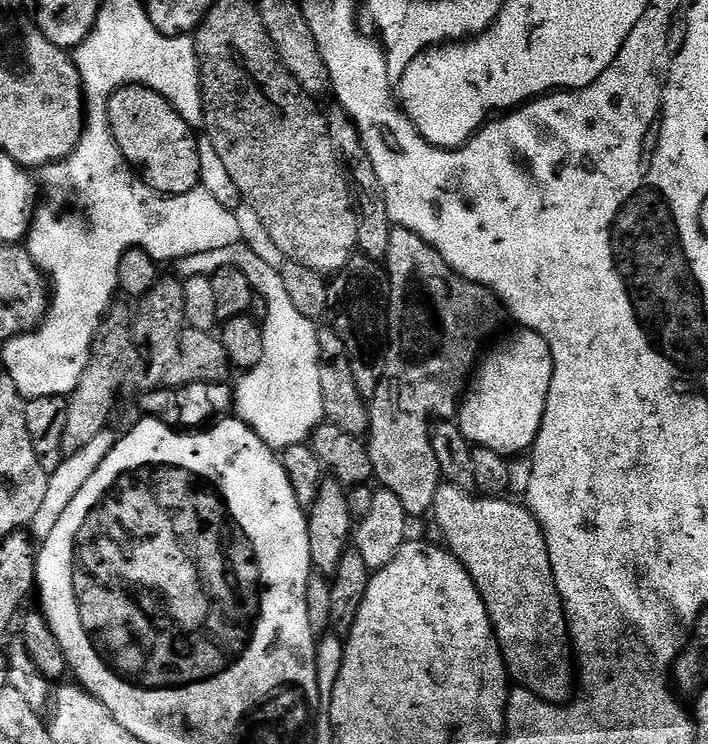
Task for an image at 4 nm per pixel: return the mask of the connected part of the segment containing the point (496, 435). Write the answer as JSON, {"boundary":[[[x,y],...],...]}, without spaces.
{"boundary":[[[516,330],[505,344],[498,345],[490,352],[479,361],[471,377],[470,387],[458,408],[458,423],[469,444],[489,448],[505,458],[516,458],[531,449],[536,442],[536,435],[540,433],[540,423],[544,417],[546,398],[550,394],[550,382],[554,374],[550,346],[546,346],[537,332]]]}

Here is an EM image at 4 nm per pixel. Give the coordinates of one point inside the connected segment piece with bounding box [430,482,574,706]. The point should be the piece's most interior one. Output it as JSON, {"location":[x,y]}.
{"location":[500,544]}

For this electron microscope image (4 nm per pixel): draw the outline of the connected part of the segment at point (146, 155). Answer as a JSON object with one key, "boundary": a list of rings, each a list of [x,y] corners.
{"boundary":[[[142,84],[116,89],[108,103],[108,127],[130,169],[156,193],[172,197],[201,187],[200,140],[162,94]]]}

